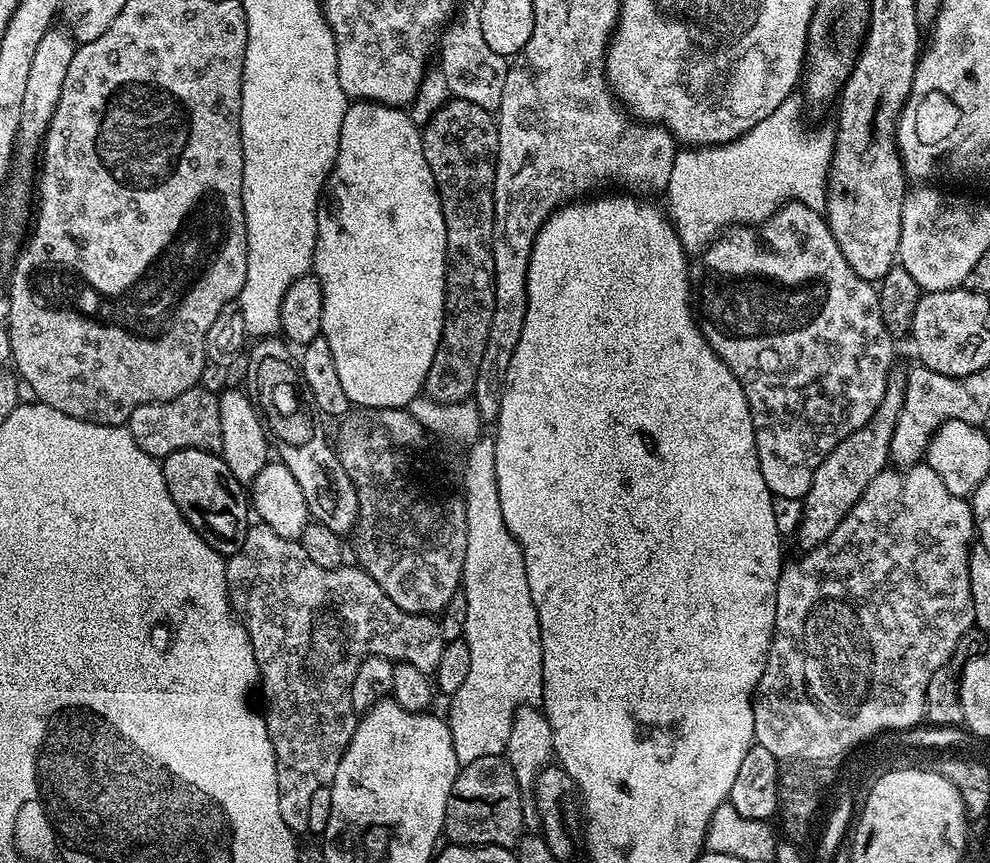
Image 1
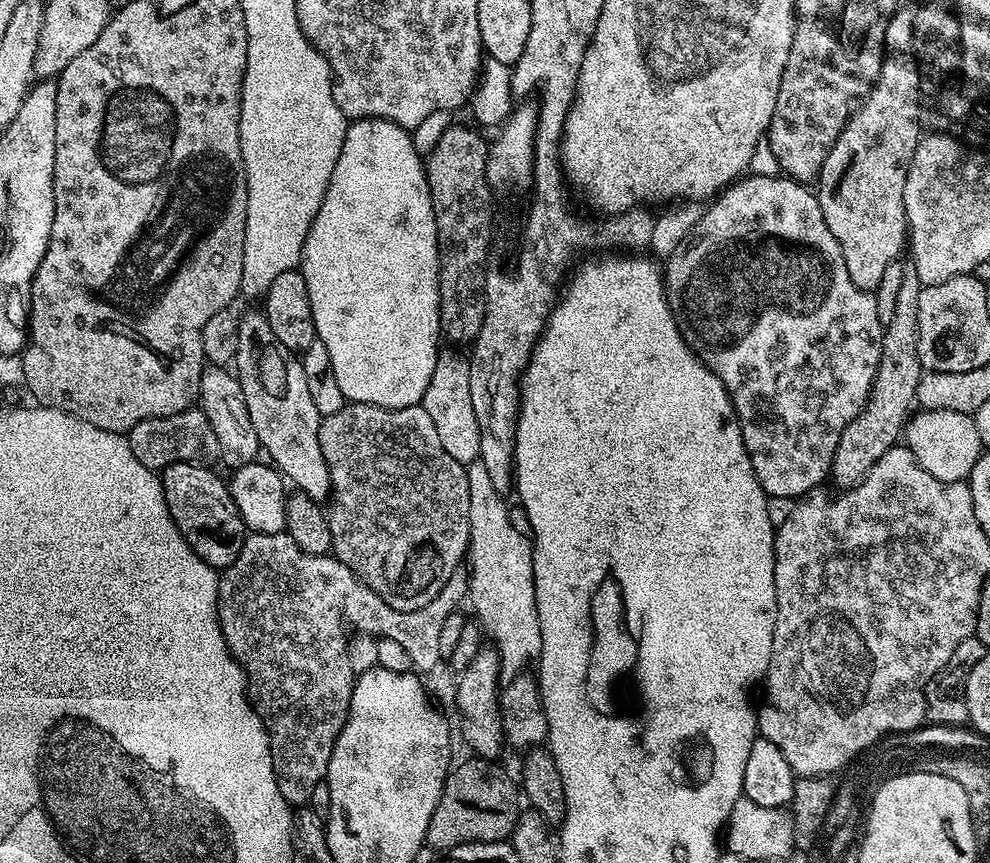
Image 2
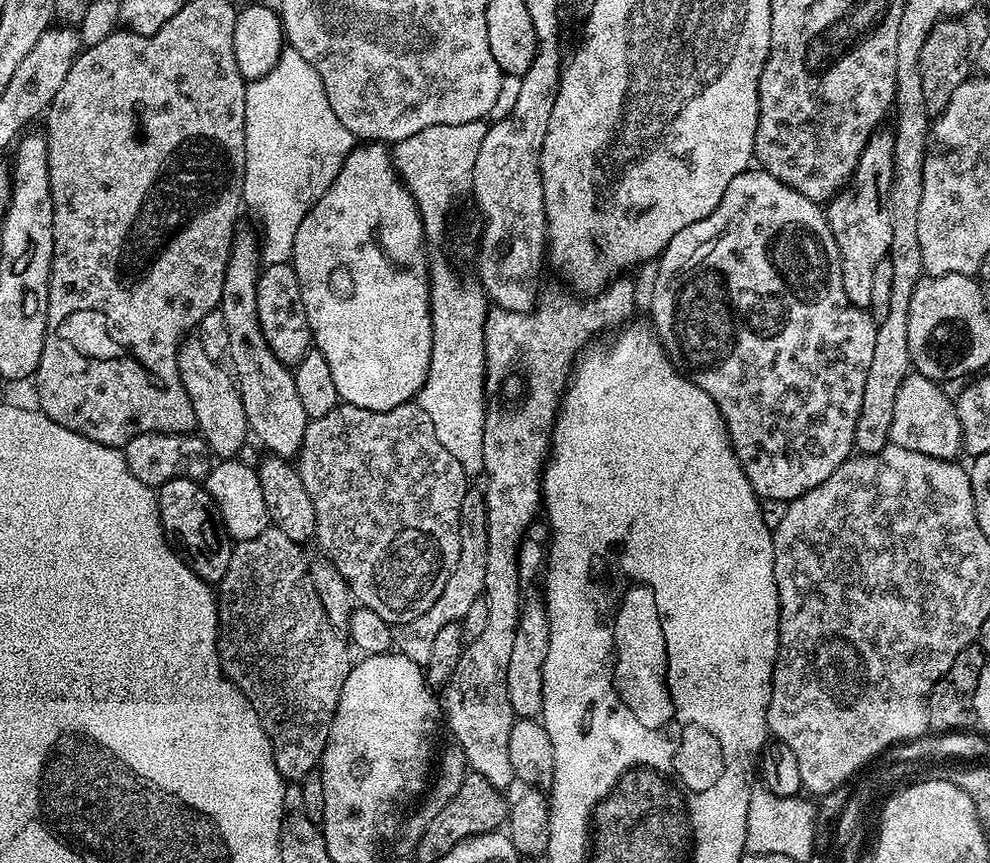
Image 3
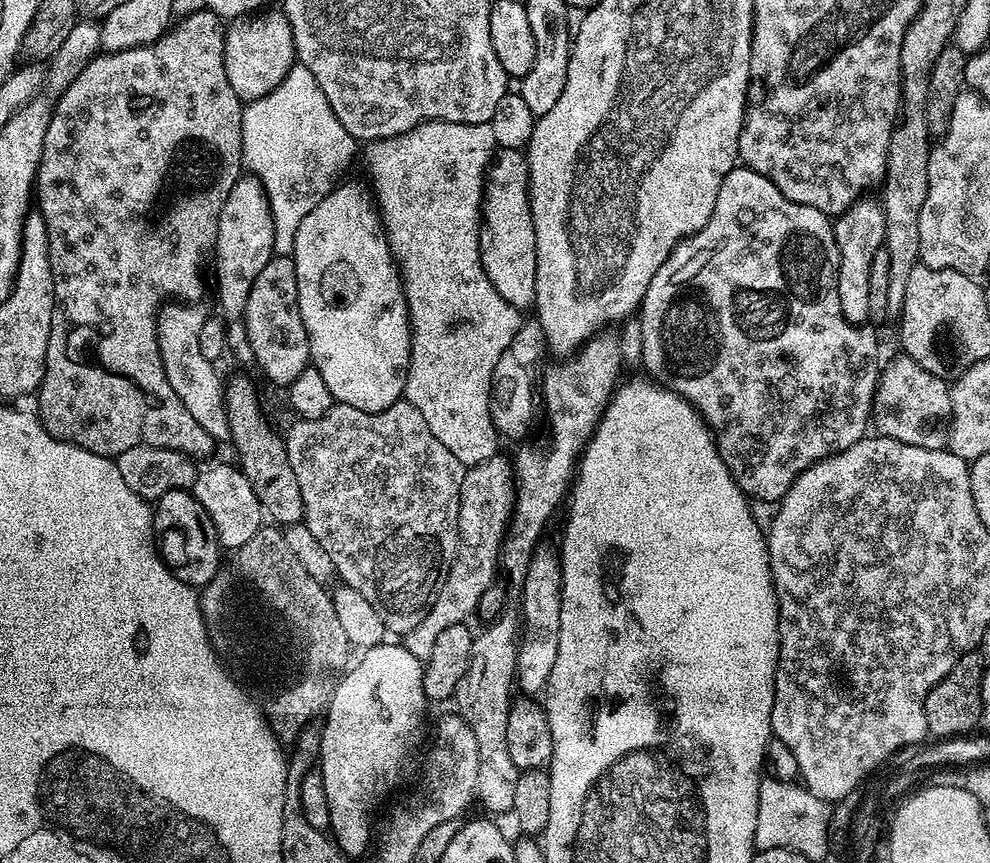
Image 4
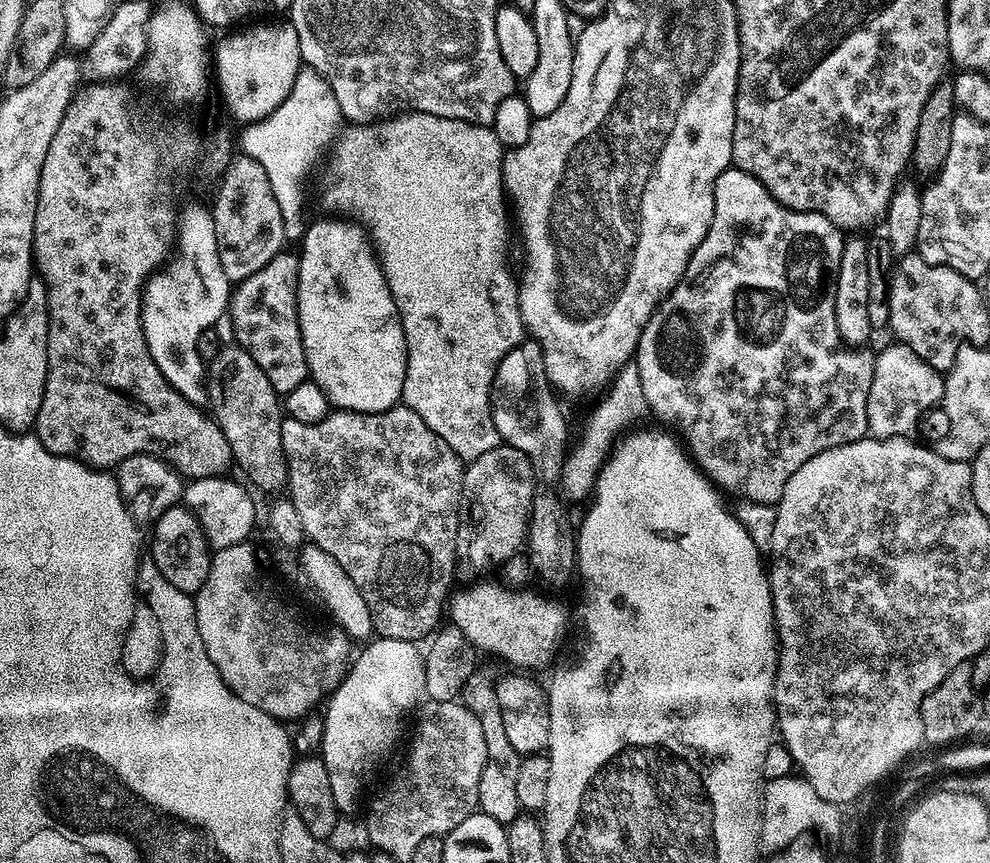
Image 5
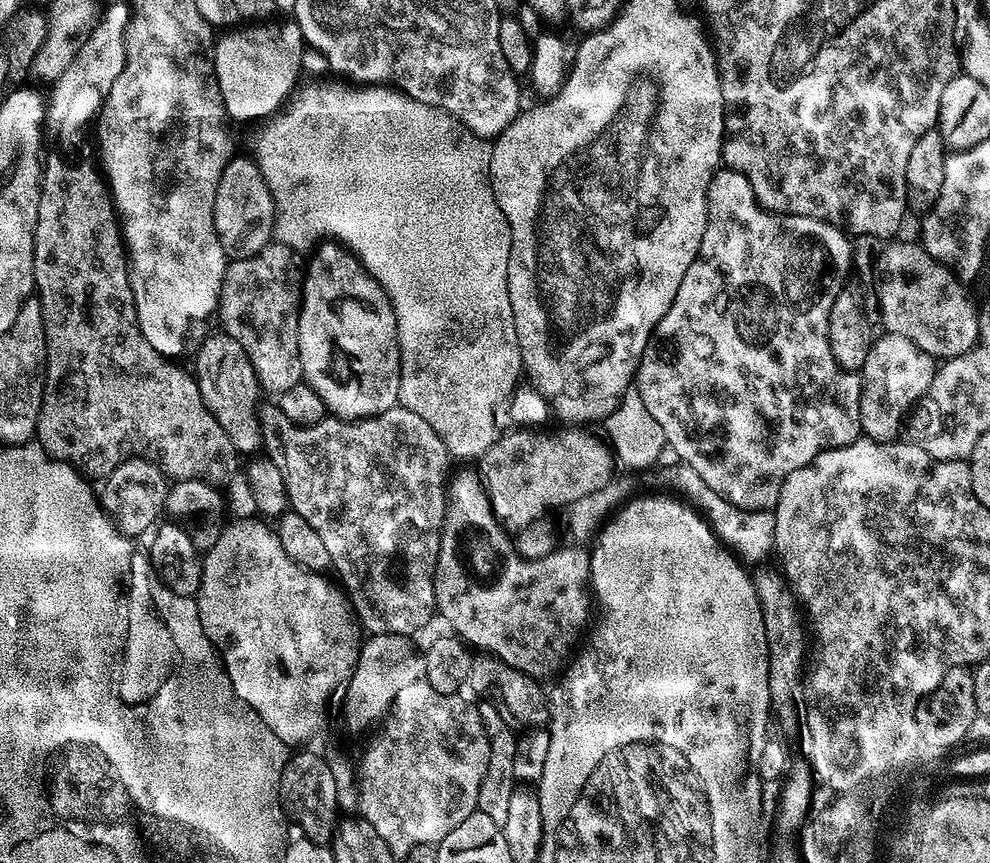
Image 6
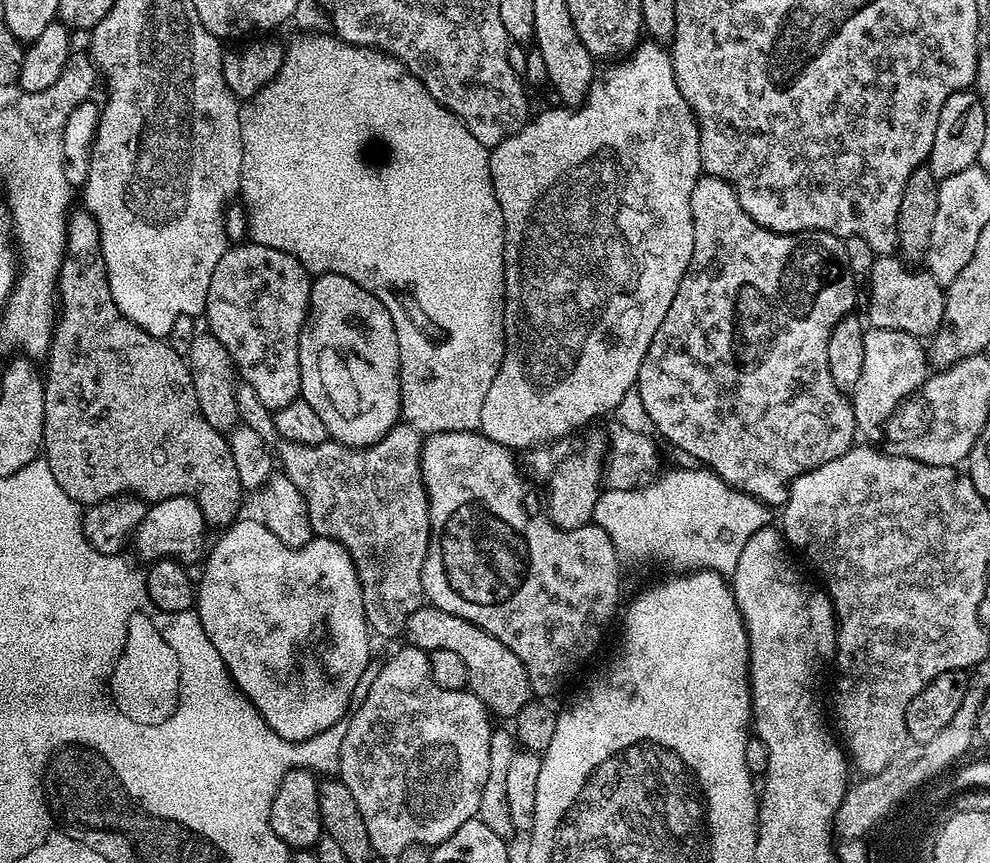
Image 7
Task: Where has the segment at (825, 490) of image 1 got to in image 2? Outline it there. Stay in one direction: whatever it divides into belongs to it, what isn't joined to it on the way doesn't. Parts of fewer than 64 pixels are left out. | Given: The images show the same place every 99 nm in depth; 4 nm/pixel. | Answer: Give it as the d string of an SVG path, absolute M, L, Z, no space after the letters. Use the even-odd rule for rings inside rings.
M911 266L905 267L900 273L898 298L894 298L894 318L884 325L882 358L878 358L878 370L874 374L868 401L858 418L842 430L842 438L838 438L838 446L834 450L830 480L837 484L837 489L852 488L862 482L870 466L874 466L886 450L897 447L904 426L917 407L918 382L922 375L918 358L918 294L921 287L918 274Z

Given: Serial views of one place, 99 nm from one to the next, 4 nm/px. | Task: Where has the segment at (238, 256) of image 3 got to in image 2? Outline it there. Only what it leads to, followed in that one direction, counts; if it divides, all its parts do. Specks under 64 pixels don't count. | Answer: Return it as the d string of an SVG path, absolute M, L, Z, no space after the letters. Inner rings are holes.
M263 311L256 312L240 312L238 324L238 354L234 361L234 375L240 381L242 386L242 394L246 398L246 410L250 410L250 422L254 422L254 434L258 434L258 442L261 449L268 452L267 459L278 469L281 476L293 489L305 492L311 500L324 502L329 499L332 483L330 482L330 470L326 466L326 460L322 458L320 443L318 442L318 430L320 429L320 421L322 417L318 414L318 409L315 408L314 402L310 398L310 389L306 387L306 374L302 374L302 362L297 353L286 350L286 346L282 346L282 342L278 342L278 338L274 338L274 330L270 330L270 322L266 322Z

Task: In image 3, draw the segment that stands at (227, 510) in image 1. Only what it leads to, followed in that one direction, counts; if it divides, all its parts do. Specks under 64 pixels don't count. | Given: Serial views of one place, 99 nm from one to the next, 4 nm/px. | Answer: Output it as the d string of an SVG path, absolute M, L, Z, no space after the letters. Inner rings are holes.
M183 476L161 484L158 489L160 501L160 521L164 534L168 537L186 566L198 574L207 584L219 585L226 574L226 566L230 566L234 541L222 522L222 514L212 500L207 487L199 480L191 480Z

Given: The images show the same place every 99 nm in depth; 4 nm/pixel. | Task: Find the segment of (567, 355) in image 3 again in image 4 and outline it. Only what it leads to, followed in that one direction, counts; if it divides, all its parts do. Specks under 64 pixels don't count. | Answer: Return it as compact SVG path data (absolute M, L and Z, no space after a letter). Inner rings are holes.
M612 330L597 332L571 358L556 362L560 364L548 364L543 369L542 408L543 411L544 408L548 411L548 420L552 423L552 432L556 437L552 440L552 460L542 449L531 448L527 442L521 443L521 448L517 450L516 456L514 455L516 499L512 505L512 519L508 521L504 542L500 546L498 564L503 575L505 572L516 586L520 586L524 581L528 563L541 543L540 535L543 534L552 511L565 499L582 445L592 435L621 379L620 337L615 331L608 331ZM504 610L481 632L475 633L470 666L466 666L466 674L462 674L462 682L458 682L454 697L455 715L461 716L470 730L474 730L474 742L478 742L476 800L488 812L511 813L521 773L520 768L514 766L510 749L506 747L506 718L514 699L517 645L517 613Z

